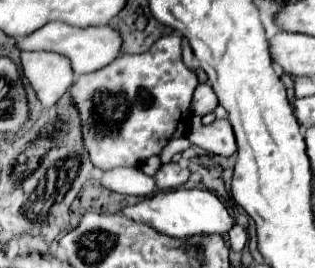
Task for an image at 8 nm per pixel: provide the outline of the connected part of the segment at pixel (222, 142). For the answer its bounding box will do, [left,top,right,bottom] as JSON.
[188,119,236,157]

